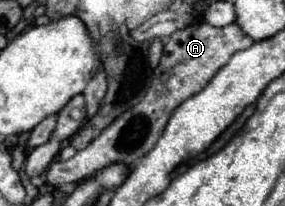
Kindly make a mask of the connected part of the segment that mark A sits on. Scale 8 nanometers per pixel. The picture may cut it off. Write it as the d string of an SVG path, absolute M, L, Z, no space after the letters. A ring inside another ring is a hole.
M207 22L199 26L189 26L183 30L177 30L163 38L163 58L161 68L157 66L151 74L151 88L147 96L135 104L135 108L129 108L121 116L117 116L87 148L79 150L69 160L55 160L47 168L47 184L53 188L59 188L69 182L81 182L91 178L95 172L99 172L105 166L111 164L125 164L129 170L133 170L139 160L155 146L159 140L163 128L169 122L171 112L187 98L197 94L207 86L207 82L217 74L221 66L227 64L227 60L253 44L251 36L247 36L237 24L229 24L223 28L215 28Z

